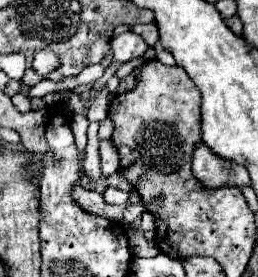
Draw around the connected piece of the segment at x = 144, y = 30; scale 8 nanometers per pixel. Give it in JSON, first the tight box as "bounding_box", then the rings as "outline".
{"bounding_box":[131,23,159,47],"outline":[[[147,23],[147,25],[133,25],[131,31],[137,33],[137,35],[141,35],[141,37],[147,41],[149,47],[153,47],[153,45],[157,43],[157,39],[159,39],[159,31],[157,31],[157,25],[155,25],[155,23]]]}

